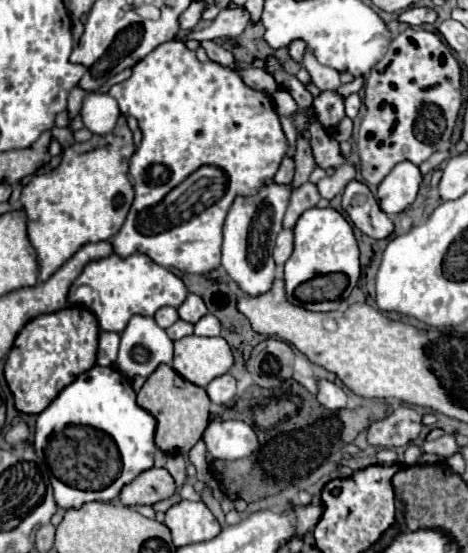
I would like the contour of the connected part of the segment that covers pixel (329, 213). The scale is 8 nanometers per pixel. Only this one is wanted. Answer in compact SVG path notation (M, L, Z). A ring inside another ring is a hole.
M311 208L307 212L301 214L301 218L297 220L295 224L295 250L291 254L291 258L285 262L285 292L287 292L287 300L289 302L295 302L293 298L293 290L311 280L313 276L319 276L319 274L329 274L329 272L343 272L349 276L349 286L351 282L357 282L359 280L359 248L357 248L357 240L353 236L353 230L349 226L349 222L333 208Z

